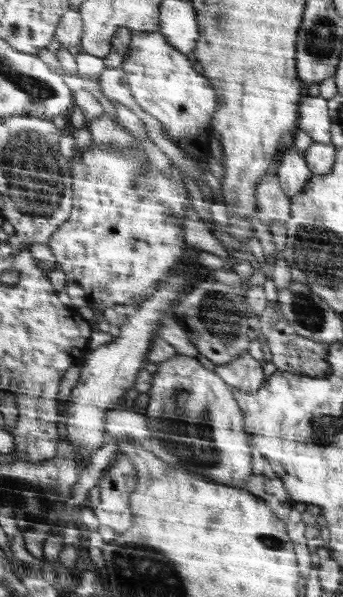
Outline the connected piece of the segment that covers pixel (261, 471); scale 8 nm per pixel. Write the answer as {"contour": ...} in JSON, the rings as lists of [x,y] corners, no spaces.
{"contour":[[[256,453],[254,472],[248,477],[245,489],[266,501],[273,512],[286,522],[287,534],[295,541],[297,561],[299,565],[303,565],[303,574],[308,575],[312,567],[312,557],[304,535],[306,524],[301,519],[302,510],[297,507],[297,502],[289,497],[283,482],[277,479],[271,467],[270,461],[263,454]]]}

